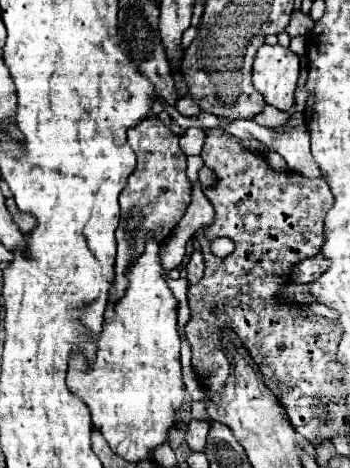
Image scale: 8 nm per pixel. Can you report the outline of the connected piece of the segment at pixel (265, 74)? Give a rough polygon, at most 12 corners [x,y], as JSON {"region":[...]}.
{"region":[[263,44],[253,86],[277,110],[295,104],[299,56]]}

